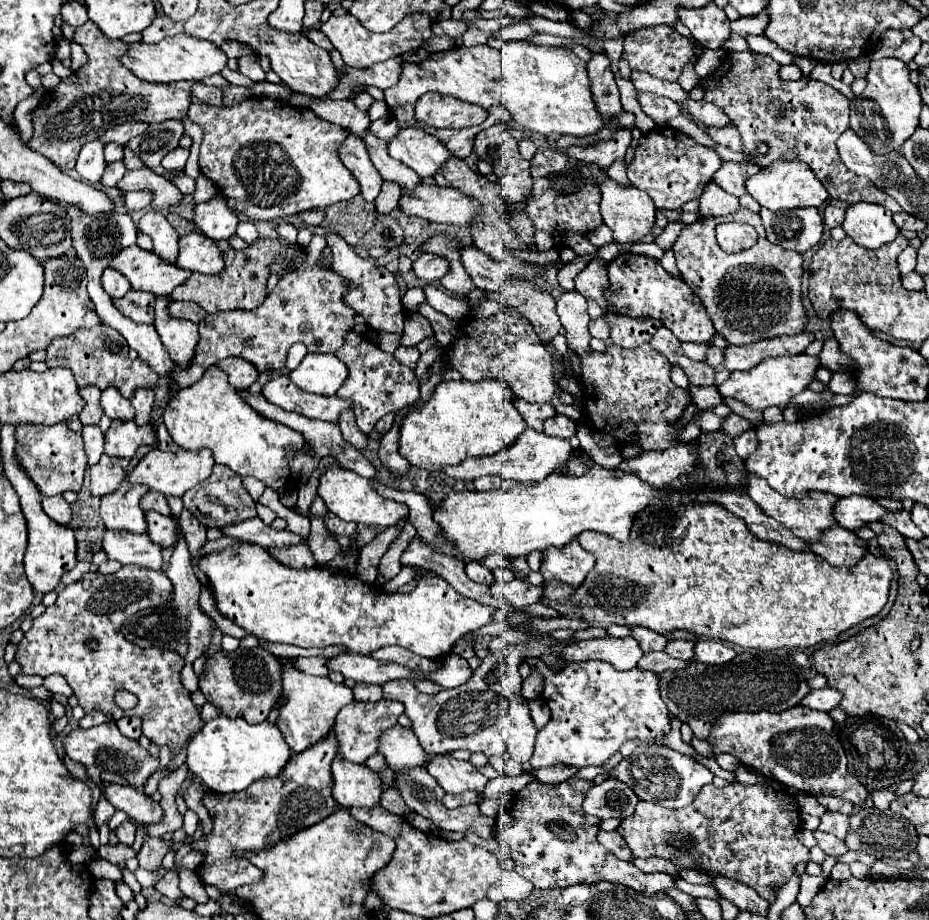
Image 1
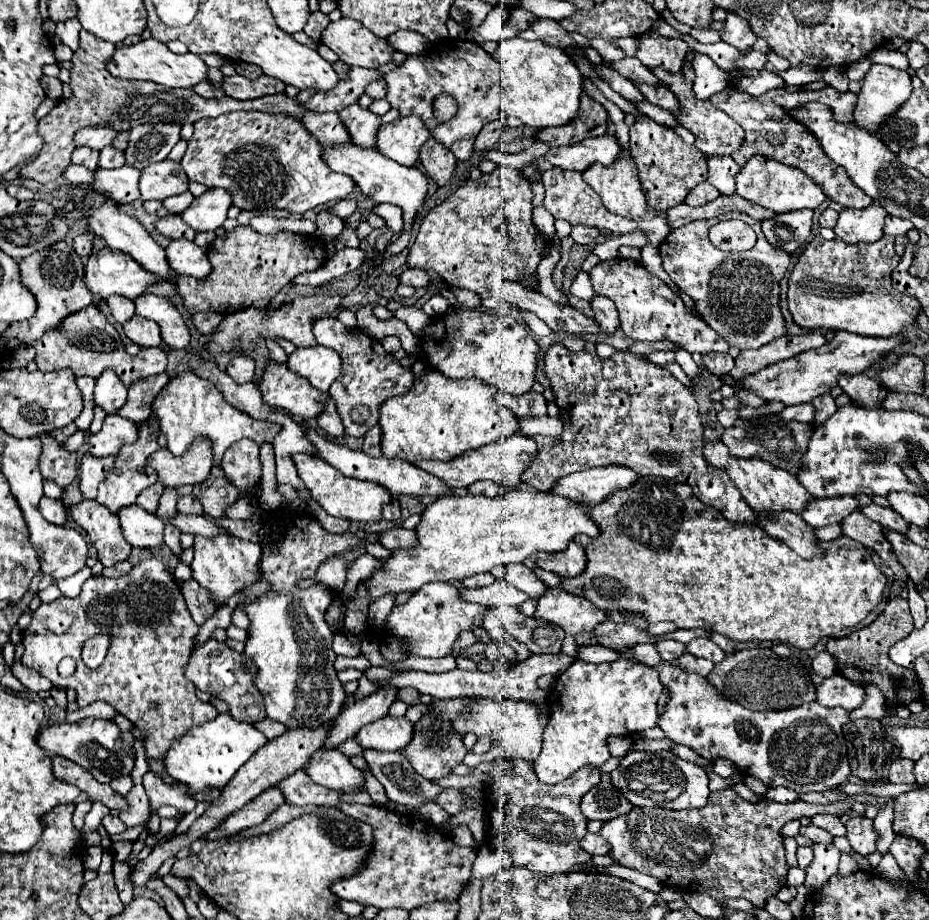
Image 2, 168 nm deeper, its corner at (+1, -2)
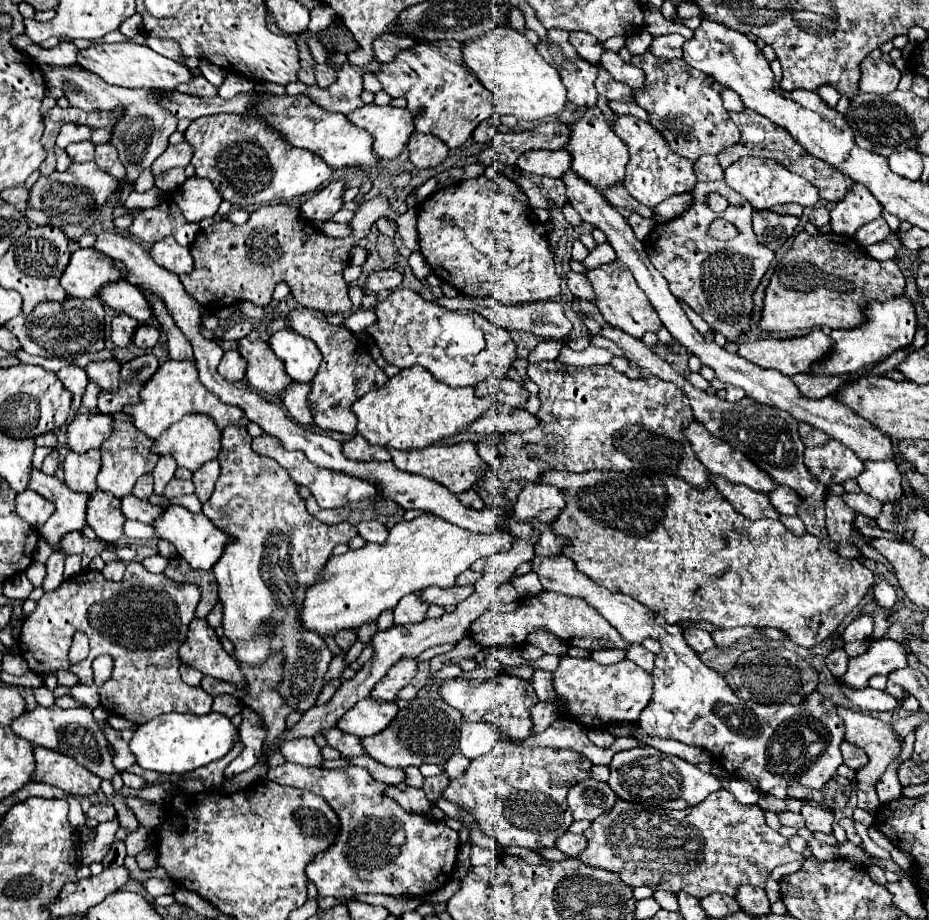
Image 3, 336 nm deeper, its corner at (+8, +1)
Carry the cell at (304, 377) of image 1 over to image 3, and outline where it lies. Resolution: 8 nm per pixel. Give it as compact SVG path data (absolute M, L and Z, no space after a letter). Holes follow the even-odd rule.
M281 329L271 335L269 345L273 353L285 363L287 373L297 383L311 383L321 365L321 351L313 341L293 333L291 329Z

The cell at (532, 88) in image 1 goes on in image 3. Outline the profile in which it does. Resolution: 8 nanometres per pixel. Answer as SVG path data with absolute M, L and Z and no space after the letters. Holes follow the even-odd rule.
M495 27L477 41L463 45L465 65L473 69L477 79L493 93L495 111L499 115L513 115L519 121L543 121L557 115L567 103L567 89L559 71L549 65L537 51L537 45L529 43L523 33L505 27Z

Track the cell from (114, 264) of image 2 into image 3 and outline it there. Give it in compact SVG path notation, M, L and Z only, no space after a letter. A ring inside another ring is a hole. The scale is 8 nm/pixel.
M77 249L61 275L61 285L69 297L91 299L99 297L105 285L123 279L123 271L115 265L111 257L99 253L97 249Z

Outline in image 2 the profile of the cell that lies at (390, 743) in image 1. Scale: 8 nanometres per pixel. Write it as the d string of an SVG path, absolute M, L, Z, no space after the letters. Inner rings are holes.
M384 716L356 732L356 742L362 748L374 748L382 752L402 750L408 744L408 740L412 740L412 724L406 716Z

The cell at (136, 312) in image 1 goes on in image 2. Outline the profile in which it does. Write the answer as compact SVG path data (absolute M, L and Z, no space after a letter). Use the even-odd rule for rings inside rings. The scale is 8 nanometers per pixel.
M134 316L130 318L124 326L122 326L124 334L138 346L160 346L162 344L162 336L160 336L160 326L152 320Z

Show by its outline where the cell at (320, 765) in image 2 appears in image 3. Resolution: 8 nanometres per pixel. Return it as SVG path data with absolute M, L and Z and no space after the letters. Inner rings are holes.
M307 737L299 741L285 741L285 745L281 745L281 753L287 761L305 765L305 767L321 767L323 763L321 749L313 739L307 739Z

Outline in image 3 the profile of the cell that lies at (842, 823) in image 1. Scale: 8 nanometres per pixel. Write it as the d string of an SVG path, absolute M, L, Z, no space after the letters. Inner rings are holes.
M803 805L801 815L805 819L805 827L813 833L833 833L833 813L827 809L819 809L813 805Z

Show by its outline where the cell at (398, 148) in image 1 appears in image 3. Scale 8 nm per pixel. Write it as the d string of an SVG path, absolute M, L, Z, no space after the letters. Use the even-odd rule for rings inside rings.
M363 105L361 109L349 113L347 119L375 137L373 149L377 149L381 159L399 157L409 137L415 133L413 115L409 109L395 109L391 105Z

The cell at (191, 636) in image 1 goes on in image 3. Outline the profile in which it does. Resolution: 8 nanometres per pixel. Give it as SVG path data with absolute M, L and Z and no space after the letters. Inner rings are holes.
M159 457L159 463L153 469L153 479L155 479L155 495L163 495L165 485L173 479L177 465L173 457Z

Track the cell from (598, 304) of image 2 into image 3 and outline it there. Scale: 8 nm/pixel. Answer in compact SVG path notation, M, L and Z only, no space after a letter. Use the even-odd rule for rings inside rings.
M569 271L567 273L567 287L573 295L577 295L579 299L585 299L589 303L595 301L595 293L593 293L593 287L589 283L589 279L583 275L583 273L573 273Z

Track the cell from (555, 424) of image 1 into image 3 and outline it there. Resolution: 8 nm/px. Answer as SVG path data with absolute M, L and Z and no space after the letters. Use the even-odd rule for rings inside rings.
M495 403L481 421L469 425L469 433L519 433L535 429L539 425L537 417L525 409L509 409L507 405Z

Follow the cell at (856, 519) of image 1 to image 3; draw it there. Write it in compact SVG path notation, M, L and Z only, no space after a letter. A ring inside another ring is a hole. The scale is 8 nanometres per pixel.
M783 485L781 489L777 489L777 493L769 493L769 499L773 507L777 507L783 515L789 515L789 517L799 515L799 503L803 501L803 497L797 491Z

